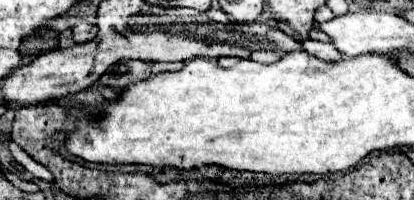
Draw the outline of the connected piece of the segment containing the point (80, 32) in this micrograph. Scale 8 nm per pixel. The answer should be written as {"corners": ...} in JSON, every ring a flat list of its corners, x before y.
{"corners":[[83,22,83,24,79,24,79,26,73,28,73,40,75,40,77,44,89,42,89,40,95,38,95,36,97,36,97,26,91,24,91,22]]}

